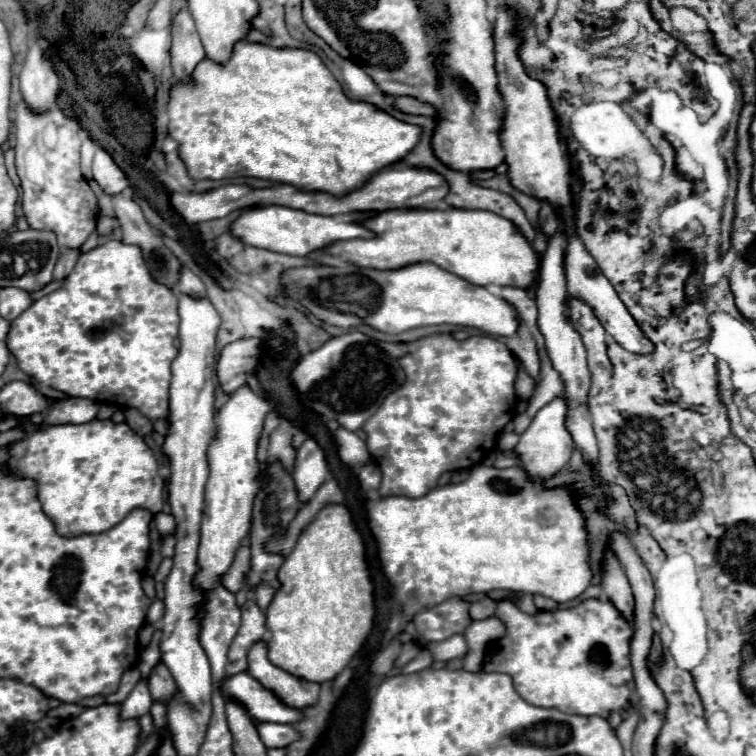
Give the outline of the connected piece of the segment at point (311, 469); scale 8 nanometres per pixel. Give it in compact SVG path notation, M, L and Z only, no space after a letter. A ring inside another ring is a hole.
M309 437L297 451L295 467L293 467L293 479L295 479L295 487L297 487L297 497L301 503L311 501L311 497L325 483L327 473L329 471L327 471L325 455L323 455L319 443Z

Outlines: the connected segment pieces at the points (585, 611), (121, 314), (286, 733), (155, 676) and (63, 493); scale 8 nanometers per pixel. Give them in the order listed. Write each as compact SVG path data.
M585 599L579 605L567 609L539 611L535 615L525 615L513 603L501 601L497 603L495 617L505 623L507 633L487 647L483 671L499 671L511 675L517 693L525 701L537 707L555 707L565 713L599 717L607 717L611 711L621 711L629 705L635 689L629 659L629 639L633 635L633 627L613 607L611 601Z
M109 239L79 257L61 289L43 295L21 313L11 323L7 341L21 371L37 383L59 389L71 397L135 407L151 421L157 421L167 419L171 361L177 357L177 347L173 345L177 325L177 293L153 281L137 245Z
M257 723L257 733L265 747L287 747L299 737L299 733L287 723Z
M157 663L153 667L153 671L147 679L147 685L149 685L149 691L151 691L155 701L167 703L175 693L175 681L173 681L169 669L165 667L165 663Z
M93 419L83 425L55 425L47 427L45 431L41 431L39 425L25 425L25 429L31 433L11 445L9 467L19 475L37 481L43 511L53 519L61 535L107 531L135 507L149 509L151 513L161 511L165 483L157 473L155 455L143 441L143 437L137 435L127 423L113 423L111 419Z

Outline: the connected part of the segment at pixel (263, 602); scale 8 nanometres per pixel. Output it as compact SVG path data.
M257 583L255 585L255 595L257 595L257 605L261 607L261 611L265 611L267 609L267 605L271 603L271 599L273 599L273 587L265 587L265 583Z

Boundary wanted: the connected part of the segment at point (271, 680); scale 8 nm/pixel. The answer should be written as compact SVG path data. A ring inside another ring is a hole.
M255 643L249 651L249 675L253 675L265 689L273 691L277 699L287 701L287 707L305 709L317 703L319 697L319 685L309 683L305 679L297 679L289 675L287 671L275 667L267 659L267 647L265 643Z

